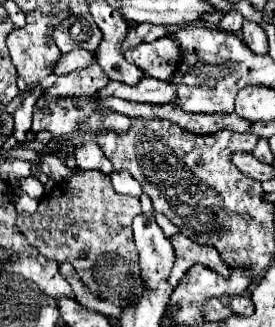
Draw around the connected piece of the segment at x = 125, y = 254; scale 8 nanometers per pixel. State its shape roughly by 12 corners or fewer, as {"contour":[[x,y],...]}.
{"contour":[[78,171],[16,225],[126,309],[142,279],[140,201]]}

